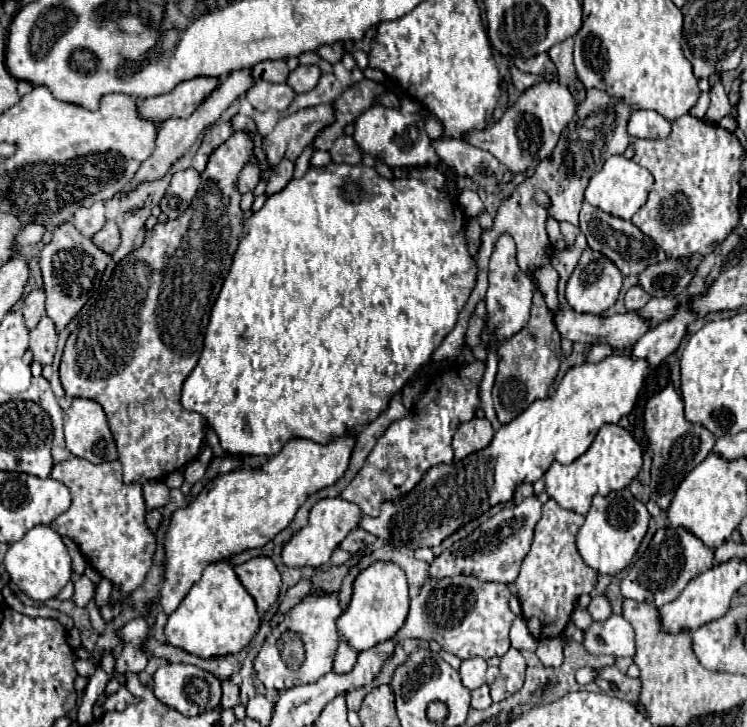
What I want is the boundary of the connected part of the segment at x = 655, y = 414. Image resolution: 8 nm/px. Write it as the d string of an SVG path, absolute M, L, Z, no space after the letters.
M669 384L661 392L655 394L645 404L644 430L653 448L653 468L651 468L651 498L657 502L661 510L669 508L669 500L677 490L677 484L697 466L705 456L709 456L715 436L701 424L689 422L684 415L683 400L679 392Z

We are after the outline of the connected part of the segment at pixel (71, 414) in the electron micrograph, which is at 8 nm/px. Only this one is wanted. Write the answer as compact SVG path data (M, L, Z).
M75 398L65 412L65 444L77 458L93 464L117 460L115 440L103 408L95 400Z

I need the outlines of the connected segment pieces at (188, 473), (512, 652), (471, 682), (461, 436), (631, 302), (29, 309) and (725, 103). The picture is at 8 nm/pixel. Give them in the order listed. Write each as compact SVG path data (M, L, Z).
M193 460L193 462L189 462L187 466L185 466L185 472L183 472L183 476L185 476L185 480L189 482L189 484L195 484L195 482L199 482L203 476L205 476L207 467L203 466L199 460Z
M509 648L507 654L500 657L499 678L491 684L491 698L493 702L501 702L515 694L525 680L525 660L519 650Z
M483 658L463 660L463 664L459 668L463 686L469 688L469 690L475 690L475 688L483 686L485 684L485 670L487 670L487 664L485 664Z
M473 418L465 424L461 424L461 428L457 428L455 436L453 436L453 450L455 450L455 460L463 460L465 456L483 450L489 446L489 442L493 440L493 428L489 424L489 420L485 418Z
M633 286L633 288L625 294L625 306L627 306L629 312L643 308L649 300L651 300L651 296L649 296L641 286Z
M33 290L23 300L21 312L23 312L23 320L25 320L27 330L33 330L39 324L41 316L45 314L45 292L43 290Z
M715 84L713 88L711 88L711 104L709 104L709 110L707 110L707 114L705 114L705 122L709 122L709 124L719 124L719 120L723 118L723 116L727 116L727 114L731 114L731 102L729 102L729 96L727 96L727 92L723 90L723 86L721 84Z

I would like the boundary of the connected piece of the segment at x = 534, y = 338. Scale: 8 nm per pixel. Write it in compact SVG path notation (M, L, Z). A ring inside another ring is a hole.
M535 290L529 324L499 346L499 370L493 386L493 406L501 424L515 420L525 408L529 408L529 404L533 404L533 400L549 396L549 386L559 372L559 356L559 332L543 302L543 296Z

